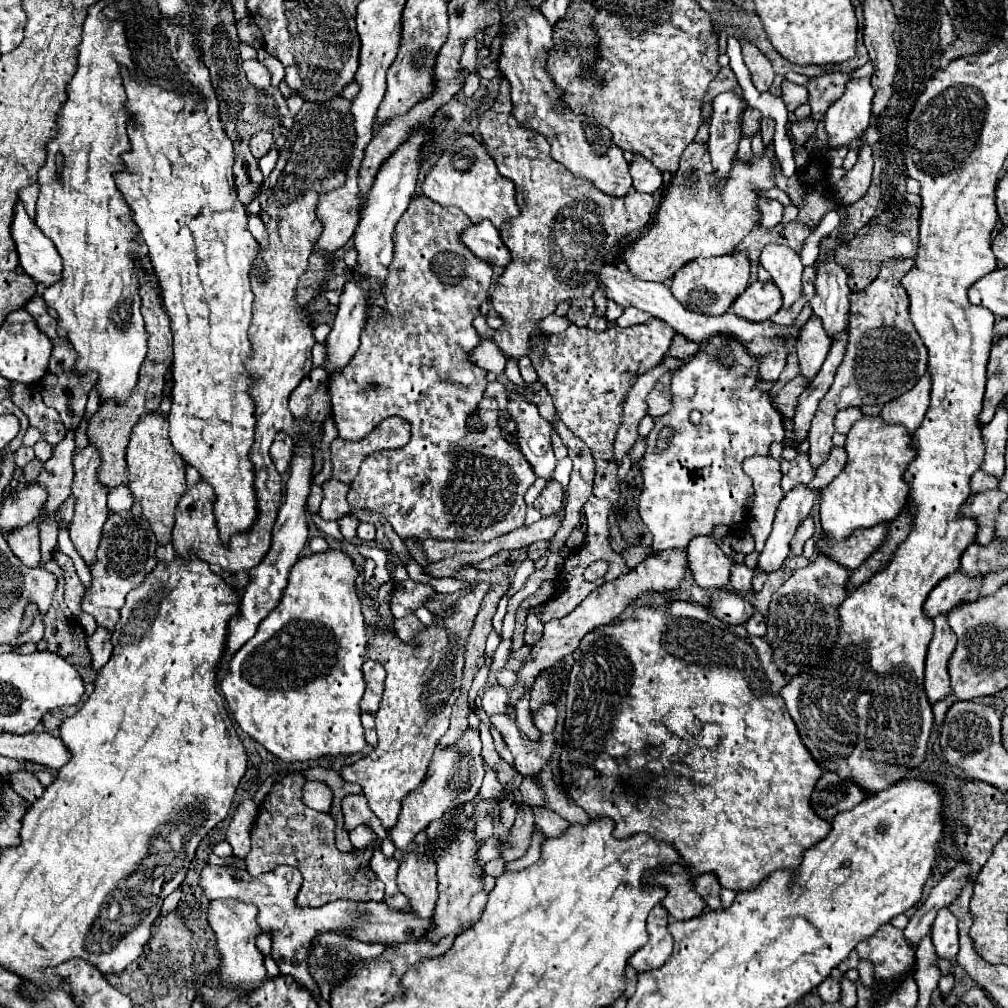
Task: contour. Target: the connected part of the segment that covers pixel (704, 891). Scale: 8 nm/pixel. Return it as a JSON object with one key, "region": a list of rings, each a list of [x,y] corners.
{"region":[[[712,872],[710,874],[700,874],[696,876],[696,892],[700,896],[704,896],[706,904],[712,908],[712,910],[720,910],[722,908],[722,902],[720,902],[720,892],[722,892],[722,886],[718,882],[718,876],[714,876]]]}

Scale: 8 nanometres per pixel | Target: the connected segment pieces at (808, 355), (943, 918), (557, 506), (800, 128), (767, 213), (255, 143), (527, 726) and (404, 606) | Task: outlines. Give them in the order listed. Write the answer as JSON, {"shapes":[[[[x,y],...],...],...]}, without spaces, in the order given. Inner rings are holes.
{"shapes":[[[[810,316],[810,320],[804,324],[802,336],[796,340],[796,350],[800,360],[800,374],[812,380],[820,372],[830,350],[830,338],[826,338],[818,316]]],[[[942,908],[932,924],[932,942],[938,956],[954,966],[958,954],[958,918],[948,908]]],[[[550,480],[540,492],[540,496],[534,500],[534,508],[540,510],[542,516],[556,516],[562,510],[562,502],[564,502],[564,488],[556,480]]],[[[812,116],[808,120],[804,120],[804,122],[802,120],[794,120],[790,124],[790,130],[788,130],[788,136],[790,136],[792,144],[802,148],[812,136],[816,136],[816,126],[818,126],[818,122]]],[[[762,198],[758,208],[760,208],[760,212],[762,212],[762,220],[760,220],[760,224],[762,224],[762,226],[772,228],[772,226],[776,226],[776,224],[780,224],[780,222],[782,222],[784,206],[782,206],[778,200]]],[[[258,130],[252,138],[250,138],[250,152],[256,160],[260,160],[264,154],[268,154],[268,150],[272,148],[274,140],[272,140],[272,134],[264,132],[264,130]]],[[[530,690],[525,694],[522,694],[522,698],[518,700],[518,704],[516,704],[516,712],[518,712],[518,718],[516,718],[516,724],[518,724],[518,728],[530,738],[530,740],[536,740],[536,738],[540,738],[540,732],[536,730],[536,726],[534,726],[534,722],[532,722],[532,712],[530,712],[530,706],[528,706],[528,702],[530,702]]],[[[414,580],[398,582],[396,588],[392,590],[392,598],[390,598],[390,608],[392,608],[394,618],[404,618],[406,614],[414,614],[434,594],[436,594],[436,590],[430,584],[422,584],[422,582],[414,582]]]]}

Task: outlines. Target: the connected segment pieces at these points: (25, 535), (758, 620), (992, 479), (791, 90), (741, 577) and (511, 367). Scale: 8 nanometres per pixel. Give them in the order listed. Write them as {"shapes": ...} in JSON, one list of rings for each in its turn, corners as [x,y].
{"shapes":[[[[32,522],[26,528],[18,528],[18,532],[12,532],[6,536],[14,556],[20,558],[22,564],[28,568],[40,566],[40,536],[38,536],[38,524]]],[[[754,612],[754,616],[750,620],[746,620],[744,626],[754,636],[764,636],[766,634],[766,622],[764,622],[764,616],[760,616],[760,612]]],[[[978,470],[974,474],[974,480],[972,480],[970,486],[974,488],[974,492],[984,492],[984,490],[990,490],[990,488],[998,488],[998,484],[1000,484],[1000,478],[986,474],[984,470]]],[[[784,80],[782,82],[782,100],[784,100],[788,112],[794,112],[800,104],[804,104],[808,100],[808,90],[804,86]]],[[[736,564],[736,566],[732,566],[730,584],[738,592],[752,592],[752,576],[754,576],[754,570],[746,568],[744,564]]],[[[507,358],[506,368],[504,375],[514,384],[524,386],[525,382],[520,375],[518,362]]]]}

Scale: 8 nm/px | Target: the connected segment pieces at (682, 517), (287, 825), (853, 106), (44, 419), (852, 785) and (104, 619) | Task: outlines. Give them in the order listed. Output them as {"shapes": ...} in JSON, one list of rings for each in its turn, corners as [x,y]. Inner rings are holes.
{"shapes":[[[[710,340],[702,352],[692,356],[688,362],[682,364],[682,368],[678,368],[678,372],[672,374],[674,406],[664,416],[654,418],[654,428],[648,434],[648,446],[642,462],[644,490],[640,496],[638,512],[642,522],[654,536],[652,548],[656,552],[668,548],[686,548],[690,538],[700,534],[710,536],[716,524],[732,526],[734,522],[742,522],[748,518],[746,500],[754,494],[754,490],[750,476],[742,470],[742,462],[748,456],[766,456],[772,442],[782,442],[786,438],[782,416],[774,410],[770,394],[754,386],[756,380],[758,374],[754,372],[754,360],[746,356],[746,348],[738,344],[738,340]],[[692,410],[702,412],[702,422],[698,426],[694,426],[688,418]],[[664,426],[672,426],[674,436],[670,440],[670,446],[658,452],[656,438]]],[[[300,772],[286,776],[272,786],[260,816],[252,826],[252,850],[246,860],[246,870],[251,876],[288,864],[300,870],[304,876],[298,904],[304,906],[324,906],[332,900],[354,900],[354,902],[382,902],[384,884],[370,868],[370,858],[378,842],[372,842],[366,848],[354,848],[352,852],[340,852],[334,846],[336,820],[332,812],[314,812],[302,802],[306,778]]],[[[870,78],[850,80],[846,84],[844,96],[836,100],[824,116],[830,148],[848,148],[852,140],[862,138],[864,130],[870,126],[872,98],[874,88]]],[[[12,382],[8,388],[8,394],[10,394],[12,402],[28,416],[30,426],[36,426],[44,434],[48,444],[56,446],[64,438],[66,428],[64,428],[58,412],[54,408],[48,408],[42,402],[42,396],[36,386]]],[[[826,770],[816,784],[812,796],[812,808],[824,820],[832,820],[838,812],[852,810],[856,804],[866,800],[868,792],[854,780],[840,780],[832,770]]],[[[138,506],[126,512],[126,516],[118,516],[118,514],[108,516],[102,528],[98,560],[90,566],[92,586],[82,600],[82,610],[92,614],[98,626],[110,632],[114,630],[116,622],[120,620],[120,608],[124,606],[126,594],[132,588],[138,588],[146,580],[146,576],[152,572],[152,568],[156,566],[154,550],[156,550],[154,532],[150,530],[148,520],[144,520],[144,516],[140,514]]]]}

